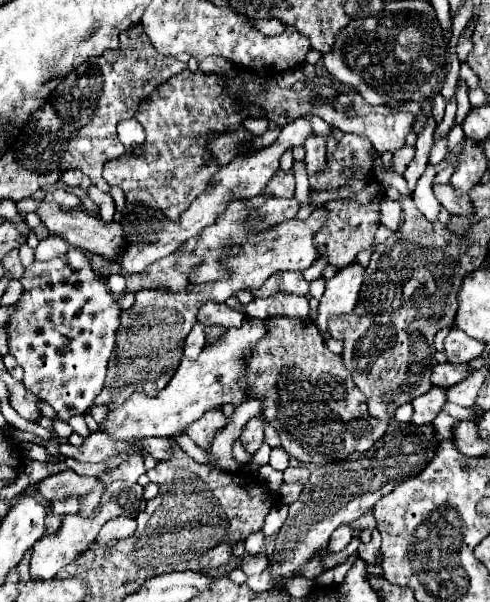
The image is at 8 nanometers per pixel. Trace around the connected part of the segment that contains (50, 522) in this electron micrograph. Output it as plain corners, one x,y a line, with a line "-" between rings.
41,496
39,500
43,502
43,506
47,506
47,522
45,522
45,528
57,534
57,532
59,532
59,526
61,526
61,520
63,520
63,516
57,516
57,514
53,514
53,510
51,510
51,502
49,502
49,500
45,500
43,496

